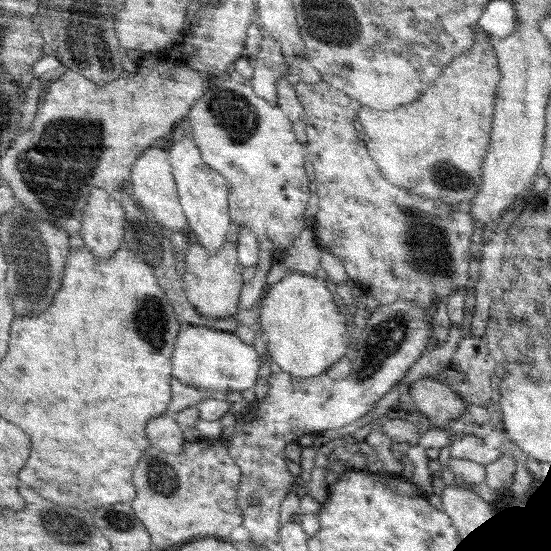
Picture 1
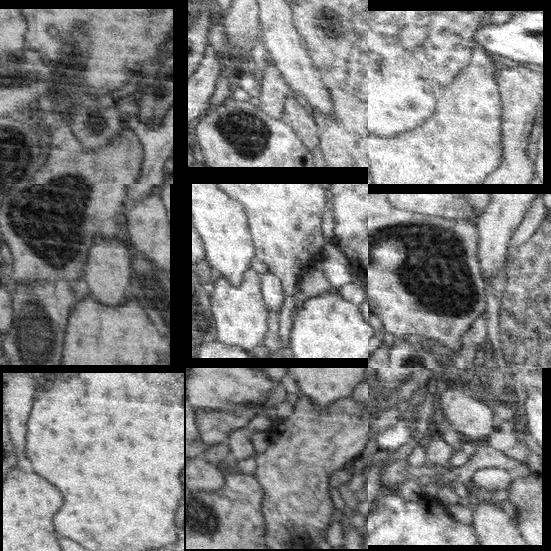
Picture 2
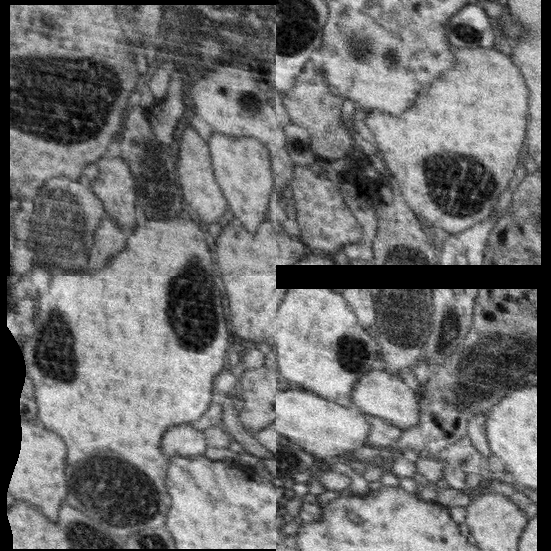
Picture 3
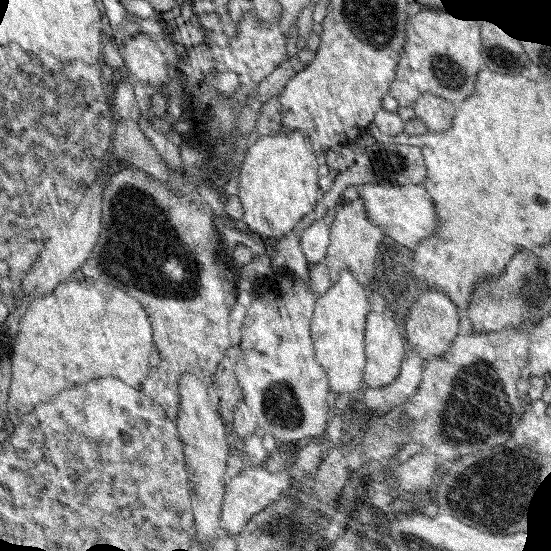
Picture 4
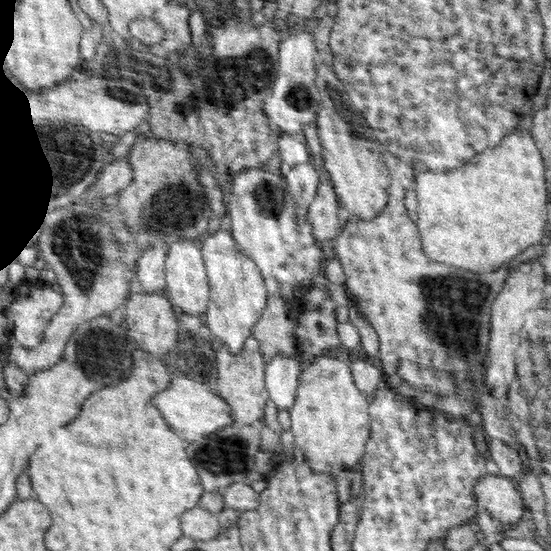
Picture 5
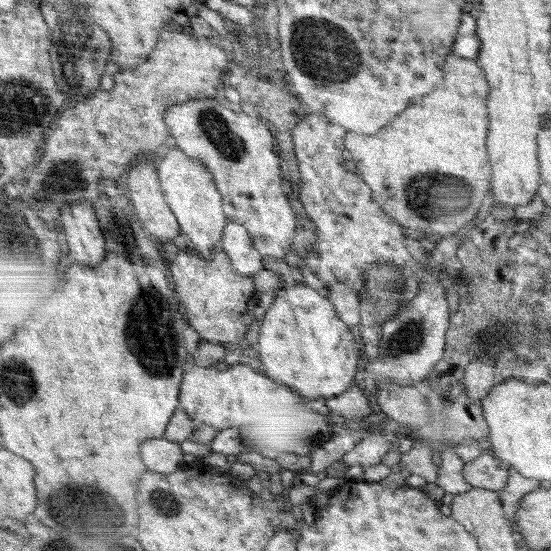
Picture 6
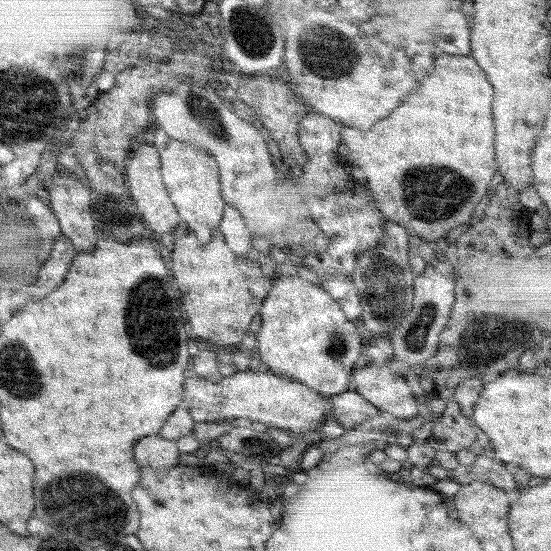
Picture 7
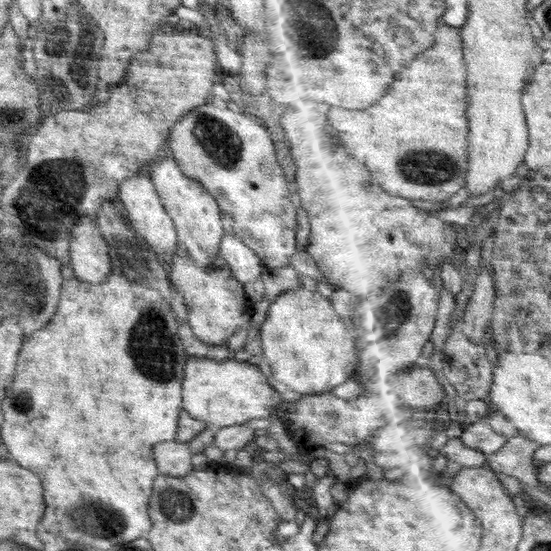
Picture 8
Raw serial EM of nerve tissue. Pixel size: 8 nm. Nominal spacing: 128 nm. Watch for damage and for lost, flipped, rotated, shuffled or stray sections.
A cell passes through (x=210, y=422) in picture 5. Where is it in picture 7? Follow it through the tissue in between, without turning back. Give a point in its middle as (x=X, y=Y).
(x=270, y=401)

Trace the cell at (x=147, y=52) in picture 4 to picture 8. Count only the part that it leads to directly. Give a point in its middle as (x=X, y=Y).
(x=419, y=388)

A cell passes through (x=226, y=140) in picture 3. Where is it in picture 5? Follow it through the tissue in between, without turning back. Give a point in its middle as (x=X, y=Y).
(x=238, y=294)

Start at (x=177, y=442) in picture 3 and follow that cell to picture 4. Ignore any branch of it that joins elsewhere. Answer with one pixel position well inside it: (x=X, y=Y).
(x=433, y=111)

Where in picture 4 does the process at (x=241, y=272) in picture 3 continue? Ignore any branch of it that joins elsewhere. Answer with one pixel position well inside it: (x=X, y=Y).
(x=354, y=242)

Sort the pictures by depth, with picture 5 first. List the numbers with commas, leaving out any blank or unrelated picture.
5, 4, 2, 1, 8, 6, 7, 3

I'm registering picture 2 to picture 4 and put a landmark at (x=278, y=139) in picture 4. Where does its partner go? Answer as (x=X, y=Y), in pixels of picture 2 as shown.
(x=341, y=399)

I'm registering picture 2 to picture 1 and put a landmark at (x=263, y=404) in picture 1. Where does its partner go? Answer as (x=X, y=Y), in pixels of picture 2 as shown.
(x=293, y=429)

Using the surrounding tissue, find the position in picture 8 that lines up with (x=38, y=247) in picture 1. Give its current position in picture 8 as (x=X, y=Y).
(x=34, y=290)

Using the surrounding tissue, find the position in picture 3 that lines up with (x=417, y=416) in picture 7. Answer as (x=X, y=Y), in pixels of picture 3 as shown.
(x=430, y=436)

